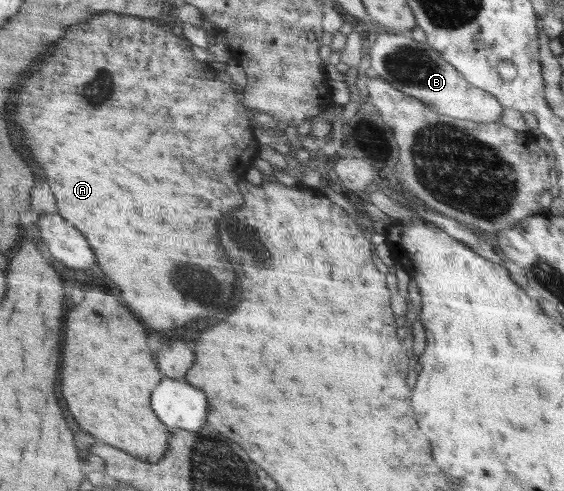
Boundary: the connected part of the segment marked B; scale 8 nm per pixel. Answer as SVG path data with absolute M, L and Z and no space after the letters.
M377 31L374 32L368 53L370 66L380 78L389 82L396 90L425 102L440 114L454 119L466 118L489 123L500 120L504 112L503 106L495 96L464 80L439 52L426 42L417 44L411 36Z

